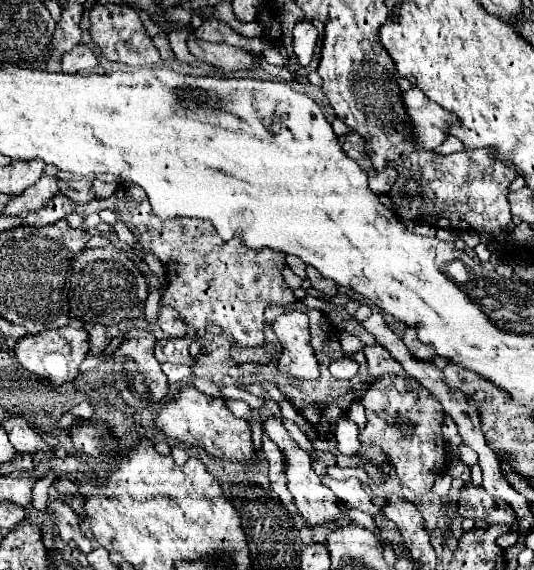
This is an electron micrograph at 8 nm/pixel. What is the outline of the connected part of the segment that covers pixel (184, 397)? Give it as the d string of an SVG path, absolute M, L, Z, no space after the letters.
M182 387L178 399L168 401L162 409L152 415L154 425L172 439L178 439L186 445L198 445L206 449L214 457L222 457L228 461L250 461L254 455L252 431L244 419L238 419L220 397L210 397L200 393L196 387Z

